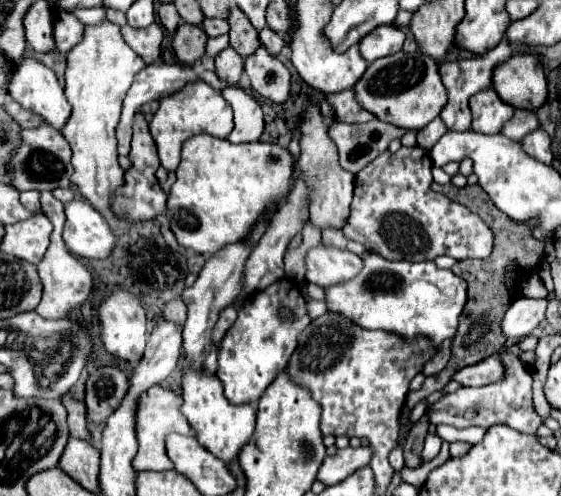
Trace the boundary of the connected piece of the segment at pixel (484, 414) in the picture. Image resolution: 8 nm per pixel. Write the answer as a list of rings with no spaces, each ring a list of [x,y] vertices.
[[[499,353],[503,359],[503,365],[507,367],[507,375],[487,387],[467,387],[459,389],[455,393],[445,395],[437,403],[431,403],[427,407],[427,417],[431,425],[453,425],[453,427],[471,427],[479,425],[483,429],[489,429],[491,425],[507,425],[511,429],[517,429],[521,433],[531,433],[535,435],[539,425],[543,423],[541,417],[535,413],[533,399],[531,399],[531,371],[519,361],[517,355],[513,353]]]

